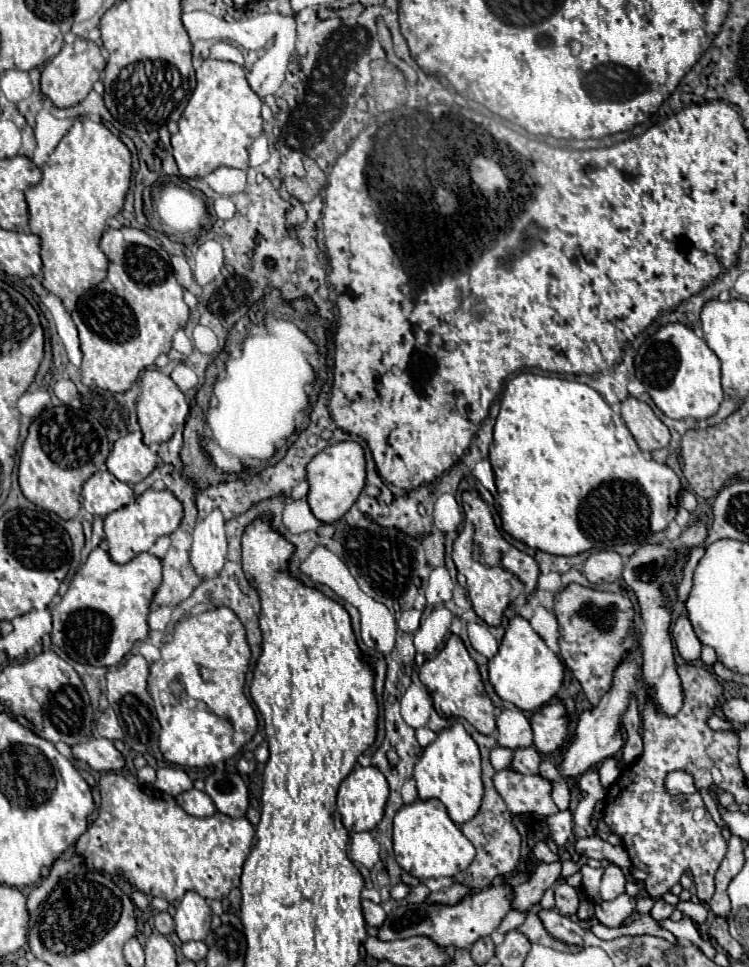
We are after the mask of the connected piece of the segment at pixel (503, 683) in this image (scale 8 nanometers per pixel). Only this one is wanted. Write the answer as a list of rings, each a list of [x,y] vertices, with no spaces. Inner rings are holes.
[[[521,616],[511,618],[499,652],[489,660],[489,682],[495,688],[497,696],[505,702],[515,704],[523,712],[535,712],[559,692],[563,684],[563,672],[565,668],[561,660],[547,648],[547,644],[531,628],[531,624]]]

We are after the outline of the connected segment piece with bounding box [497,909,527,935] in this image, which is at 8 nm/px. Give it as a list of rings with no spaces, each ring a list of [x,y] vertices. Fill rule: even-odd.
[[[512,909],[502,920],[497,930],[499,933],[505,935],[507,932],[519,928],[526,917],[527,912],[519,912]]]

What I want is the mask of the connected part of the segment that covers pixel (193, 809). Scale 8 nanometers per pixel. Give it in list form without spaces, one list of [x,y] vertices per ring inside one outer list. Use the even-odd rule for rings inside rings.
[[[195,788],[185,790],[185,792],[179,794],[175,800],[177,800],[177,804],[179,804],[187,814],[191,814],[191,816],[205,818],[205,816],[211,816],[211,814],[217,812],[217,810],[215,810],[215,804],[211,802],[211,798],[209,798],[205,792],[195,790]]]

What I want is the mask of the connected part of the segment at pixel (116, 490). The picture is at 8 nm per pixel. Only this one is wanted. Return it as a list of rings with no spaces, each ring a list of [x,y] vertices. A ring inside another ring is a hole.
[[[95,472],[83,484],[81,498],[83,498],[85,510],[105,518],[107,514],[127,506],[133,500],[133,490],[131,490],[131,486],[119,482],[109,472]]]

